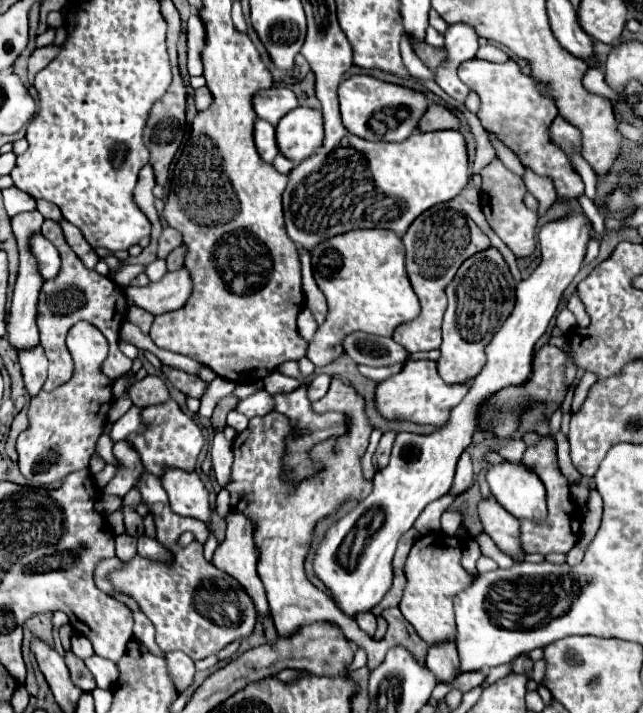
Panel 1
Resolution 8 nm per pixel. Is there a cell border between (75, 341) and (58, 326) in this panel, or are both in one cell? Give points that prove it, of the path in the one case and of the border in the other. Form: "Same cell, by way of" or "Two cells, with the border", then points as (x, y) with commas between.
Two cells, with the border (75, 369), (73, 357), (66, 346), (68, 331), (76, 323), (87, 321), (101, 332)

